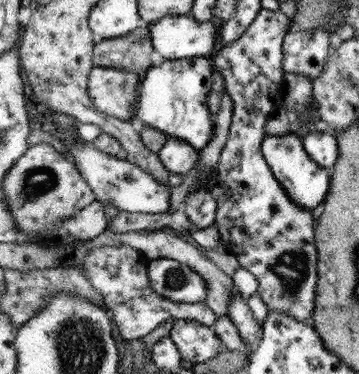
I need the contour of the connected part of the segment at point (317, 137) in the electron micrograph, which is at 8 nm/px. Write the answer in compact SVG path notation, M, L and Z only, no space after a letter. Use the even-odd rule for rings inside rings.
M312 130L301 142L305 152L322 168L331 170L336 164L339 155L338 139L331 131Z

